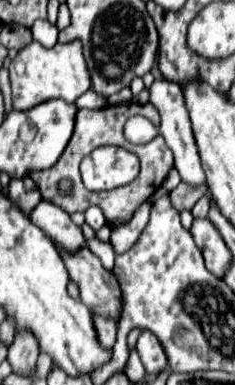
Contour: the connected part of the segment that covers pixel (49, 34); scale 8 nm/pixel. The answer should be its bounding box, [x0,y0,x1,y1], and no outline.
[31,19,57,47]

